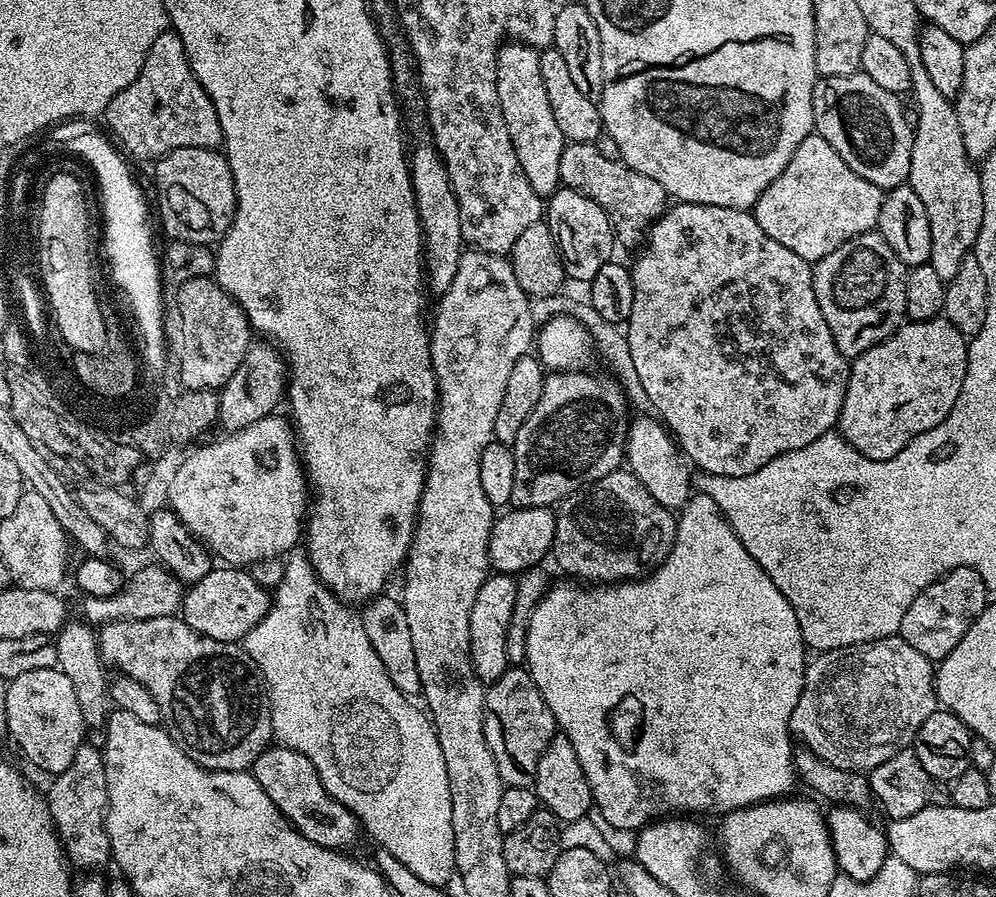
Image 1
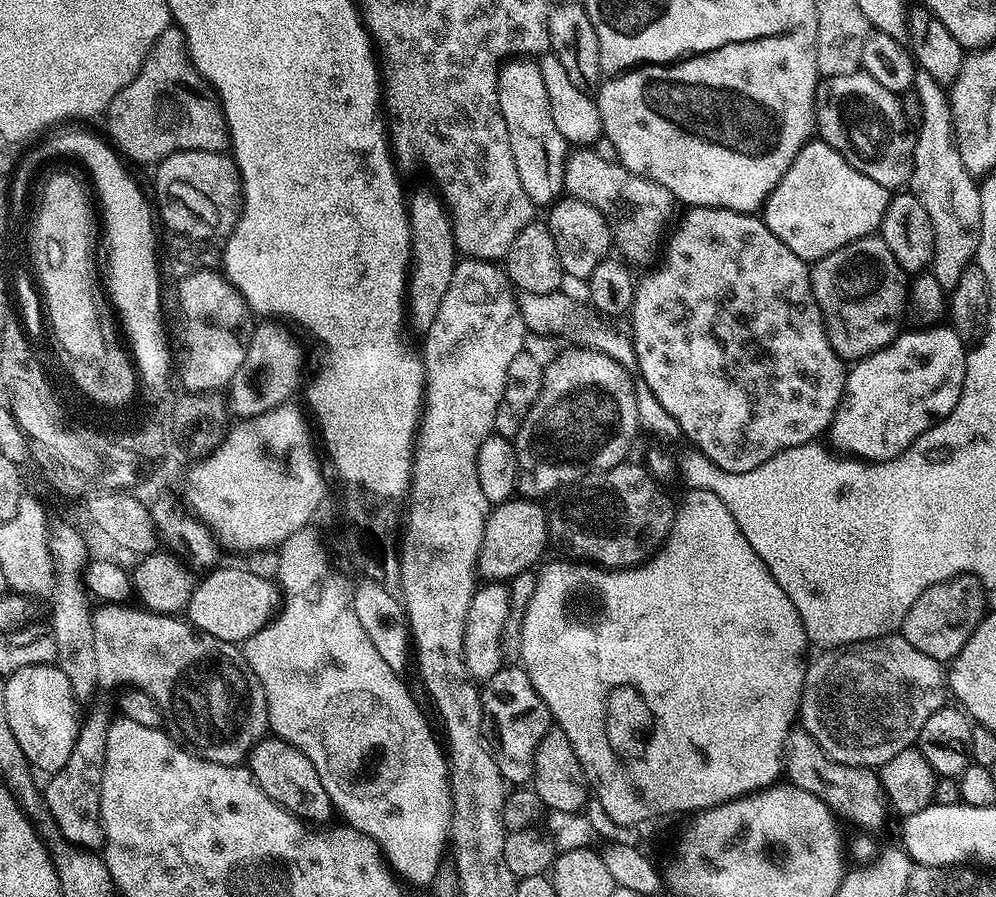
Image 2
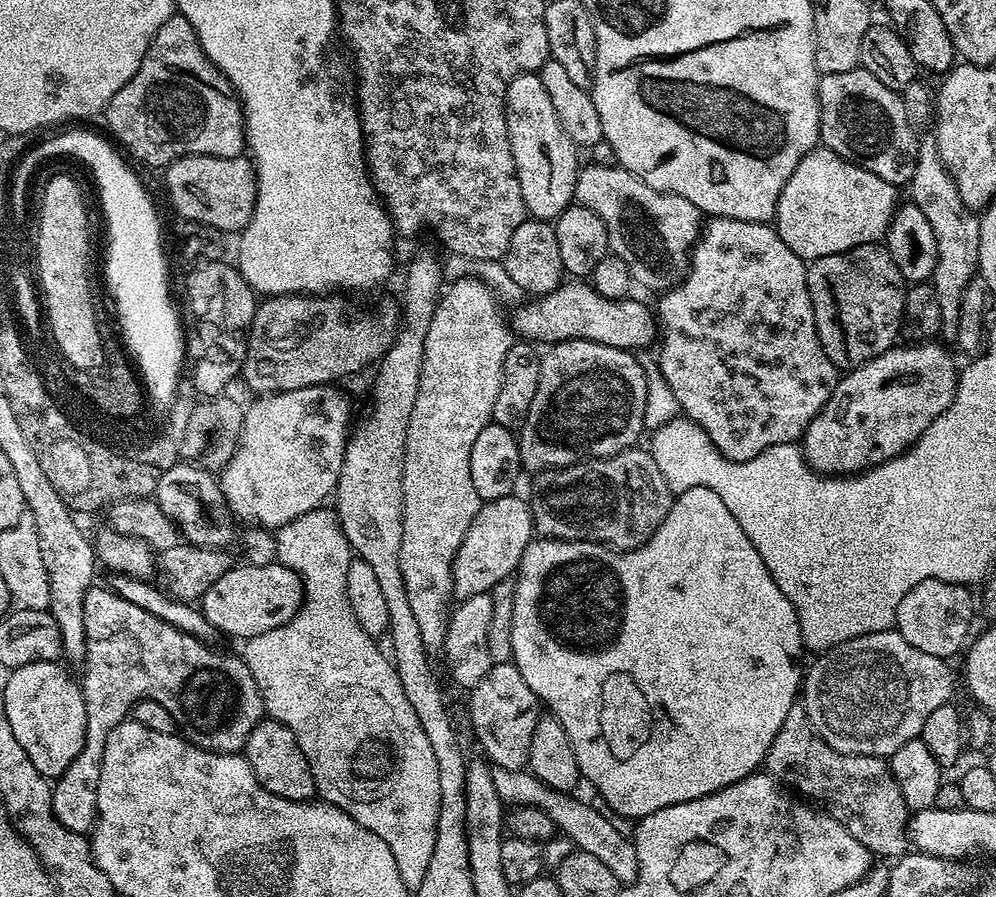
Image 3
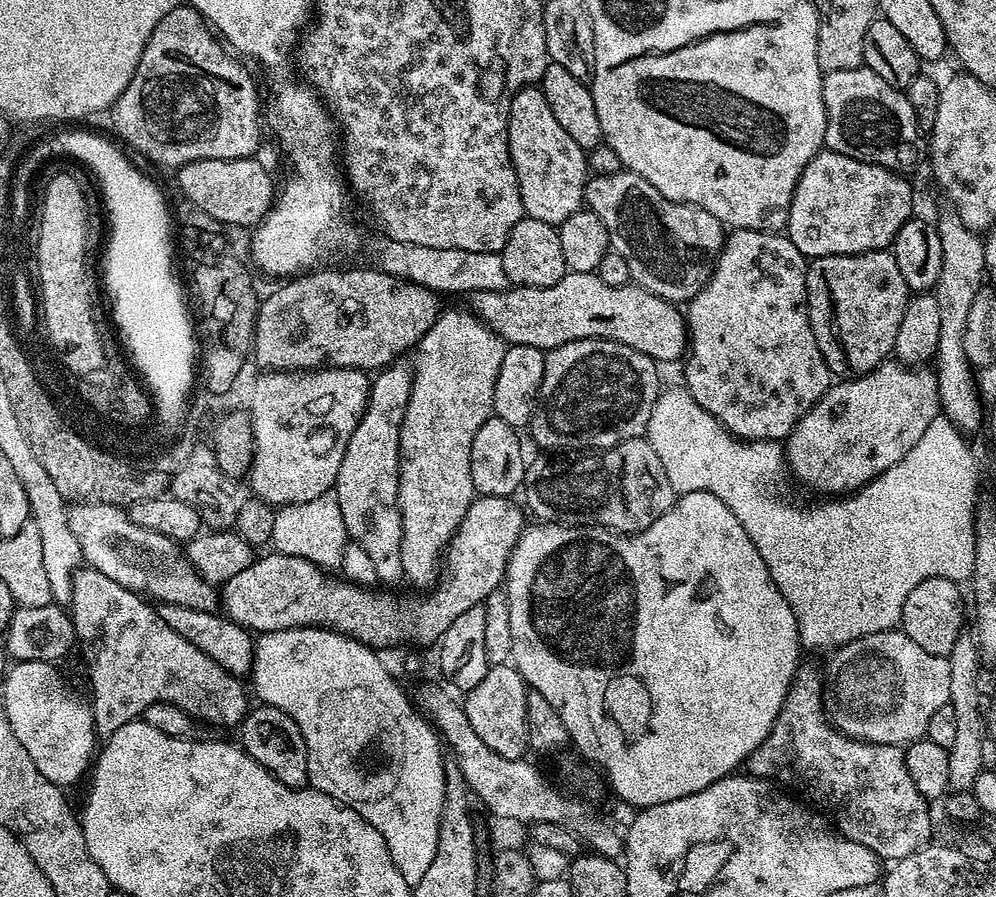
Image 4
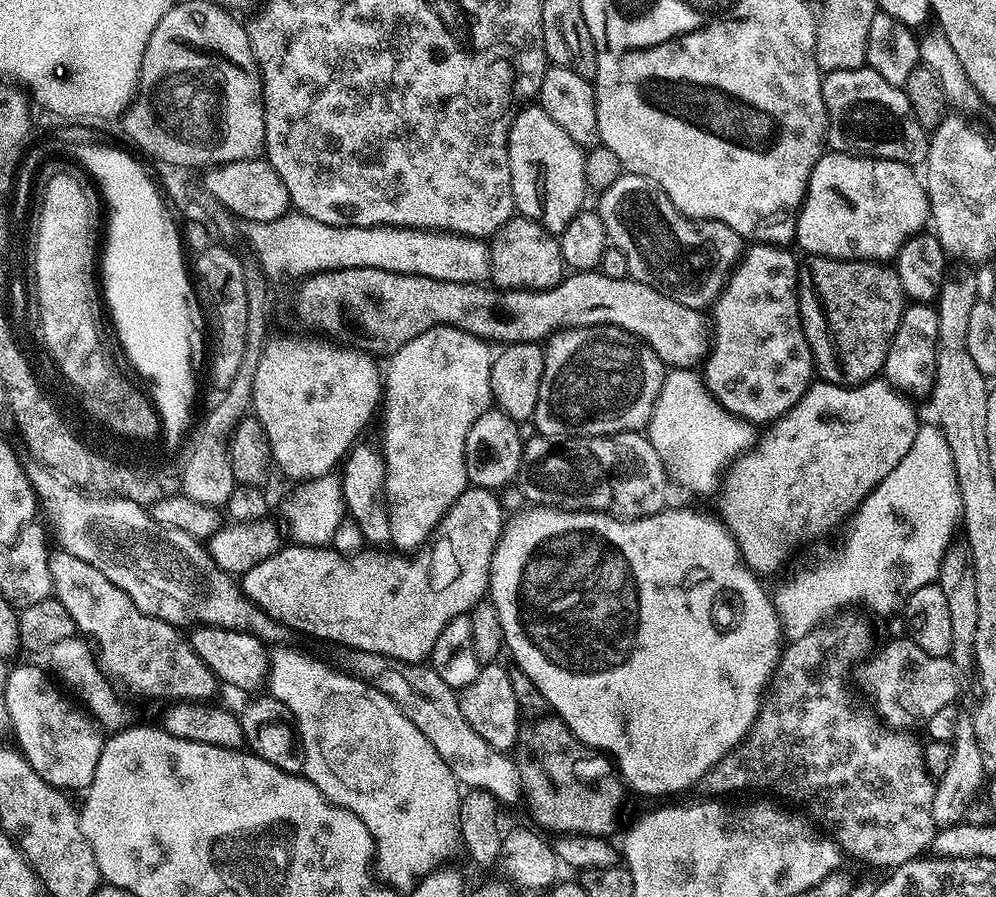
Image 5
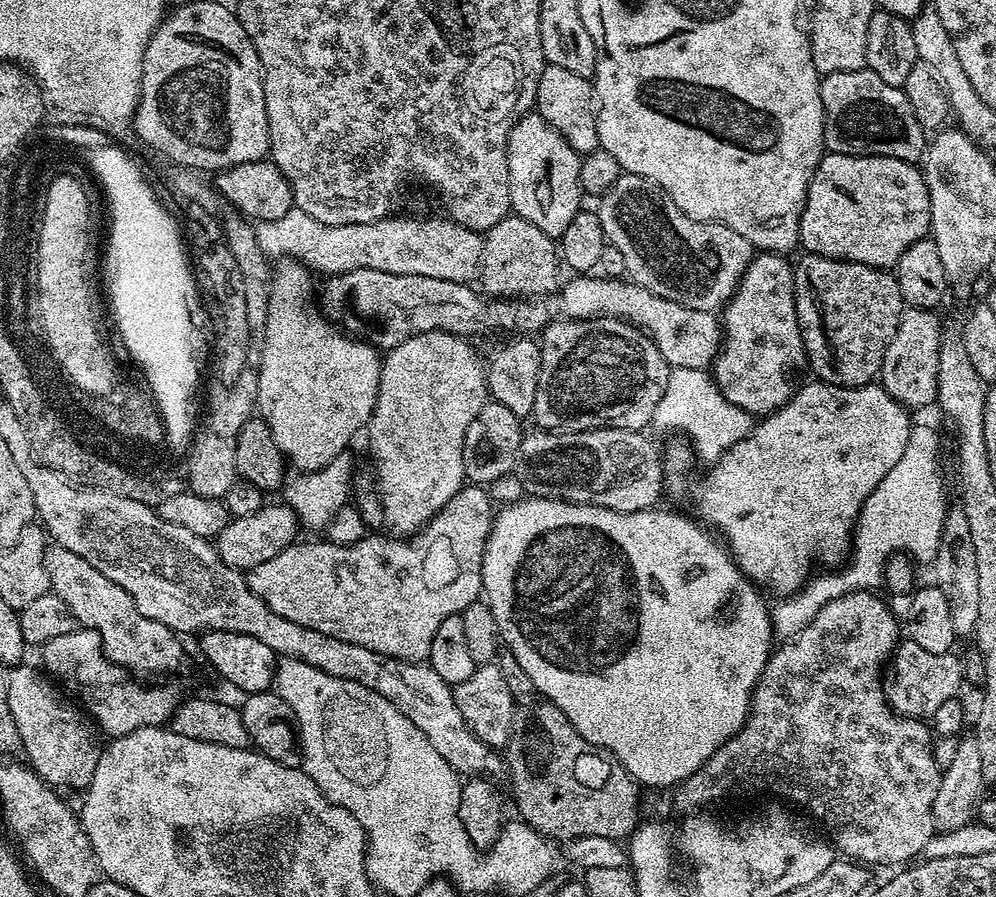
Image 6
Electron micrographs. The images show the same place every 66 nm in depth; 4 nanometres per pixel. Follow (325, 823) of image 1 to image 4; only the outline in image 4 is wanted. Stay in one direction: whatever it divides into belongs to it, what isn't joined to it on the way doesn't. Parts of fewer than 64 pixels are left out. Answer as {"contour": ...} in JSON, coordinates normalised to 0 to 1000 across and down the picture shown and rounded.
{"contour":[[[270,785],[254,788],[239,809],[241,816],[240,833],[248,838],[259,854],[263,854],[279,872],[292,878],[303,878],[310,873],[309,868],[309,837],[307,827],[303,823],[303,814],[299,814],[299,805],[291,800],[283,789],[276,789]]]}

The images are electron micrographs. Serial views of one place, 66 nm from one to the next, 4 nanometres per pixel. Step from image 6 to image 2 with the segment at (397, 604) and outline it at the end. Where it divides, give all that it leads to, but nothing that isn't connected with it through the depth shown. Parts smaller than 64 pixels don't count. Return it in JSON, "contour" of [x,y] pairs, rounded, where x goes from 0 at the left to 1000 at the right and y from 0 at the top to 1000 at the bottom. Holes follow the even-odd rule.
{"contour":[[[534,555],[507,557],[491,570],[486,582],[482,616],[478,622],[481,641],[486,641],[485,645],[490,649],[513,648],[516,642],[531,637],[543,623],[546,605],[551,605],[551,602],[550,574],[545,561]],[[214,632],[206,641],[210,642],[198,650],[189,672],[187,687],[198,706],[240,719],[253,709],[260,709],[261,703],[271,695],[282,677],[283,661],[277,647],[259,644],[259,640],[251,640],[248,632],[221,632]]]}

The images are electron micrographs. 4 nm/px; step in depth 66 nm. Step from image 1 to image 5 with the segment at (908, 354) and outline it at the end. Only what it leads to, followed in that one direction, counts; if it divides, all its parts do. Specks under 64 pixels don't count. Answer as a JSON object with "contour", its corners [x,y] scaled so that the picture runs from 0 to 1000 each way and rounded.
{"contour":[[[887,421],[870,424],[868,428],[857,428],[854,430],[819,426],[816,427],[814,433],[809,435],[806,444],[785,467],[779,469],[768,480],[771,482],[768,486],[766,483],[759,499],[752,506],[745,508],[732,523],[725,546],[727,554],[723,557],[723,571],[721,570],[722,579],[726,580],[727,588],[738,600],[739,606],[743,611],[743,618],[750,625],[752,633],[763,640],[779,637],[787,622],[789,609],[797,602],[809,599],[811,589],[815,593],[825,593],[841,583],[843,579],[844,583],[844,581],[859,570],[859,565],[880,545],[882,537],[886,537],[886,533],[890,533],[890,528],[894,528],[894,524],[898,524],[898,520],[902,520],[902,515],[906,515],[906,511],[910,511],[914,497],[918,497],[918,488],[922,484],[926,468],[925,465],[920,465],[920,459],[916,456],[916,450],[912,446],[915,445],[908,437],[901,435]]]}

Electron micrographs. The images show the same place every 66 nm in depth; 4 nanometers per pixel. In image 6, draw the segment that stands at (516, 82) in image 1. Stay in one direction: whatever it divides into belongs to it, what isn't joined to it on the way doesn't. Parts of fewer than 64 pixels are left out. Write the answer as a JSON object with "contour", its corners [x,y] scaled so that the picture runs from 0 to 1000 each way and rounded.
{"contour":[[[535,123],[523,128],[520,137],[512,145],[510,155],[513,235],[528,243],[528,247],[536,247],[536,252],[540,252],[544,261],[560,265],[566,260],[568,252],[572,252],[576,239],[584,232],[582,175],[583,171],[577,169],[568,158],[568,154],[564,154],[564,149],[560,149],[560,145],[556,145],[556,140],[552,140],[552,136],[548,136],[548,132],[544,132],[541,125]]]}

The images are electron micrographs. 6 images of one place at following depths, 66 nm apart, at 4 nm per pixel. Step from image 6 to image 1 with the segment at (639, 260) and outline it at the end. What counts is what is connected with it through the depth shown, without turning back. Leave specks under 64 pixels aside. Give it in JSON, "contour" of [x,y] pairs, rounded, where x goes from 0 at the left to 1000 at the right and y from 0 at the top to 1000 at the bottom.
{"contour":[[[567,159],[560,190],[565,208],[588,216],[588,221],[600,225],[600,230],[608,234],[608,243],[612,243],[614,258],[623,273],[642,273],[648,266],[655,246],[666,239],[673,223],[671,215],[661,207],[661,203],[657,203],[657,198],[641,194],[622,178],[604,176],[597,161]]]}

